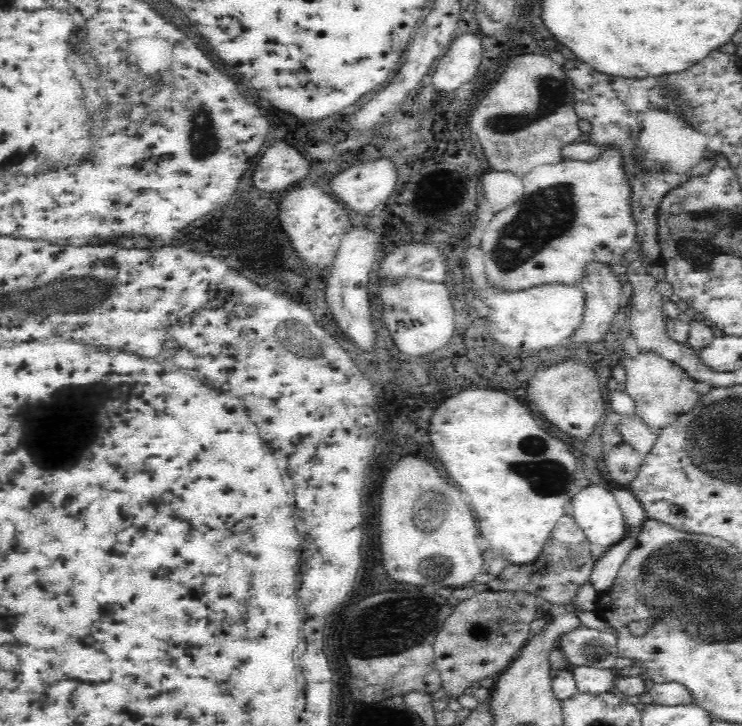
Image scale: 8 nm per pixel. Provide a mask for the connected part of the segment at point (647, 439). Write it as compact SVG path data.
M636 413L622 417L616 428L618 428L618 432L622 437L622 444L630 446L632 449L640 452L642 456L646 455L652 449L657 438L655 429L651 428Z

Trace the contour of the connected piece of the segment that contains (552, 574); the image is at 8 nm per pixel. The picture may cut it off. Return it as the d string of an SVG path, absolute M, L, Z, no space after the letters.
M562 515L537 561L525 565L509 563L496 578L486 583L487 588L492 591L527 590L541 600L545 599L553 604L563 603L567 606L574 592L589 580L594 570L596 560L592 557L590 544L591 542L576 522L574 515Z

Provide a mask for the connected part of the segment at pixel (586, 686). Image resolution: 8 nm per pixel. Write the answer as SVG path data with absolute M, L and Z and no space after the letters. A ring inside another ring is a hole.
M586 664L575 666L573 673L576 677L578 690L580 692L591 692L592 694L610 692L619 677L618 669L608 666L604 668L588 666Z

